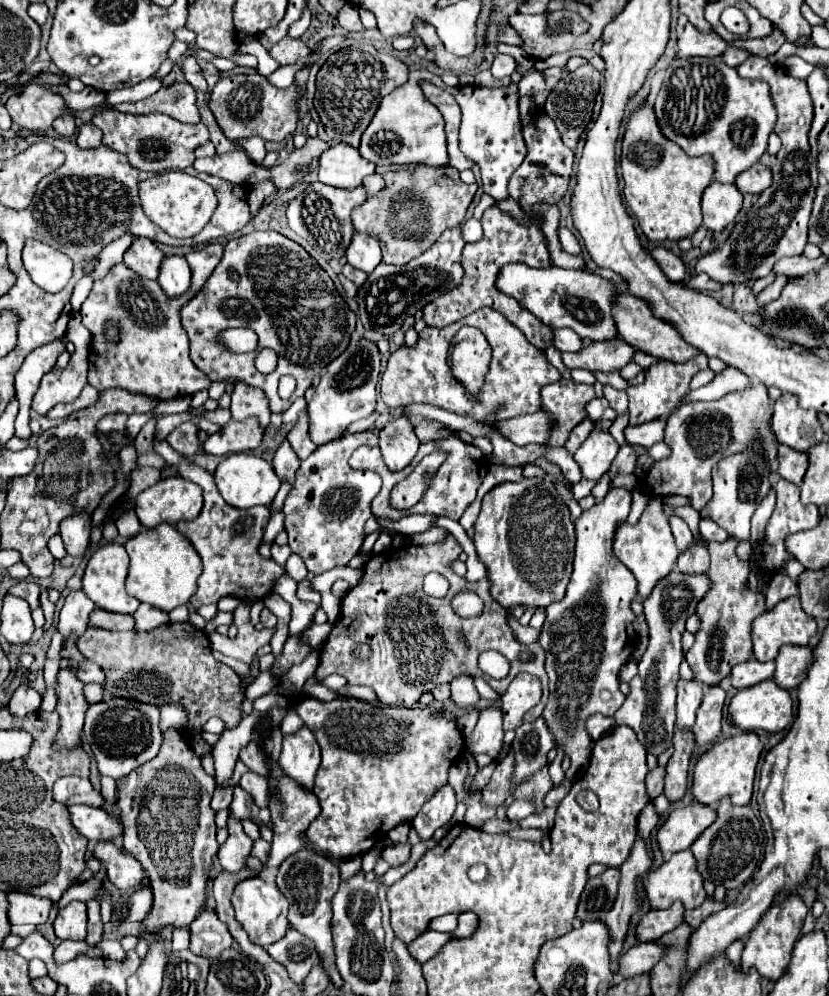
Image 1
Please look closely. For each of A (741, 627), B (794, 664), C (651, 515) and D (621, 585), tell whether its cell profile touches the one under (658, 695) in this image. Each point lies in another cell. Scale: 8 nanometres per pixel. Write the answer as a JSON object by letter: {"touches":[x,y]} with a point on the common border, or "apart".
{"A":{"touches":[706,593]},"B":"apart","C":{"touches":[657,584]},"D":{"touches":[620,707]}}

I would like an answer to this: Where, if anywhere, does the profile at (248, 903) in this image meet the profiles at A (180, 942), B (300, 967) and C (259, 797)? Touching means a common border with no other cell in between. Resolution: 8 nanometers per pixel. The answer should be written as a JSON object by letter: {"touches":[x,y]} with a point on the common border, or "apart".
{"A":"apart","B":{"touches":[278,939]},"C":"apart"}

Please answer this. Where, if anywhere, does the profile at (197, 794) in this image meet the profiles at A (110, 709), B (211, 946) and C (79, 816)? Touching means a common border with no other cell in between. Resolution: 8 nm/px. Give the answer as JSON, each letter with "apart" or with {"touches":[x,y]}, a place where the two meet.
{"A":{"touches":[144,763]},"B":{"touches":[196,917]},"C":{"touches":[123,824]}}

